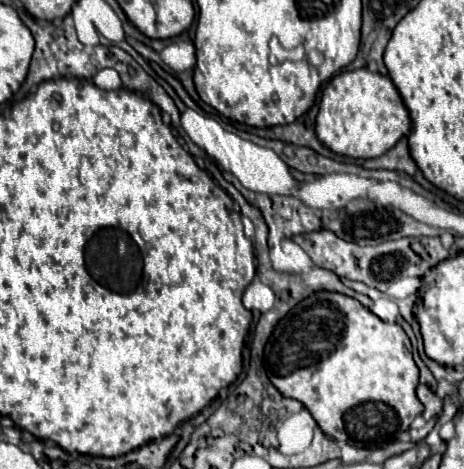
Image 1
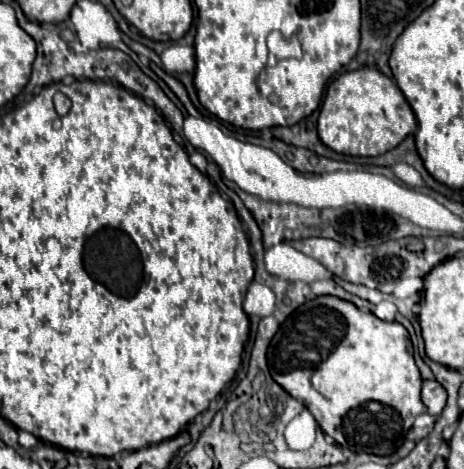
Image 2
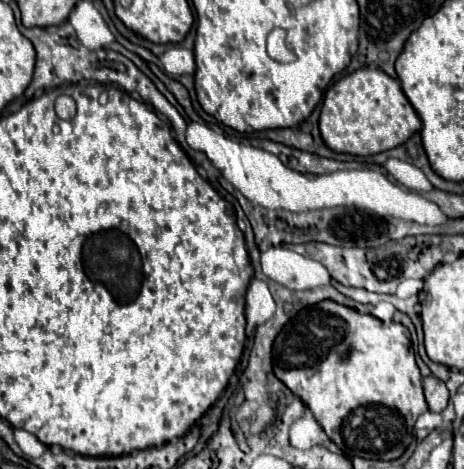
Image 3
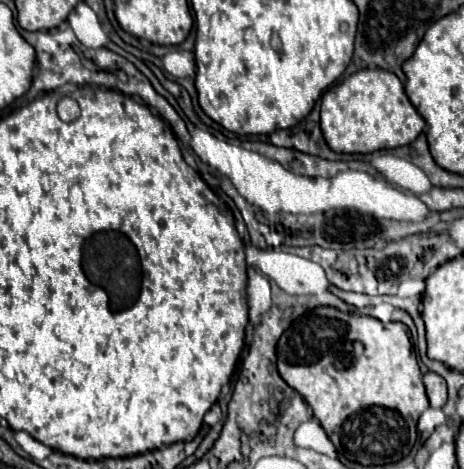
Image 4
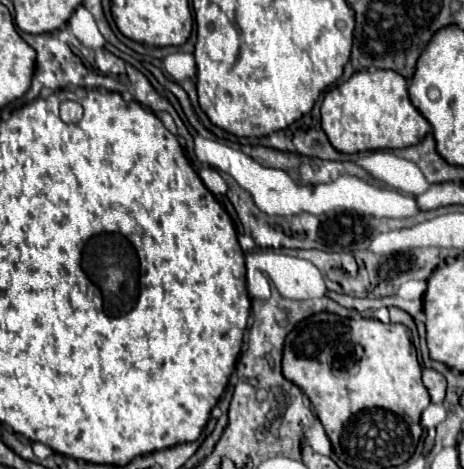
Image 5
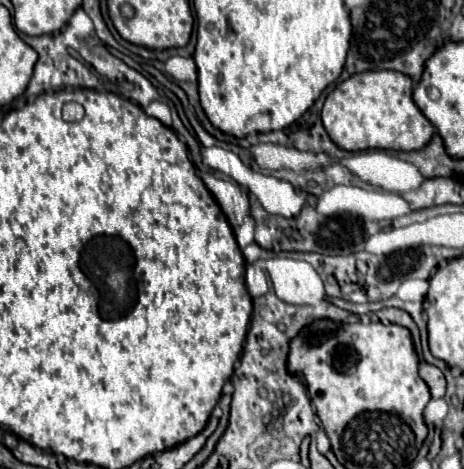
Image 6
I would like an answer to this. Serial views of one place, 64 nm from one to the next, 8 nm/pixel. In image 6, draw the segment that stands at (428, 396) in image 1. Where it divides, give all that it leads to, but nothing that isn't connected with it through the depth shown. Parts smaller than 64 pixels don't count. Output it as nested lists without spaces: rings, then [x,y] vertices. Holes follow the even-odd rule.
[[[422,362],[420,364],[420,376],[428,384],[432,398],[442,398],[444,396],[444,392],[446,392],[446,378],[444,378],[444,374],[436,366]]]

